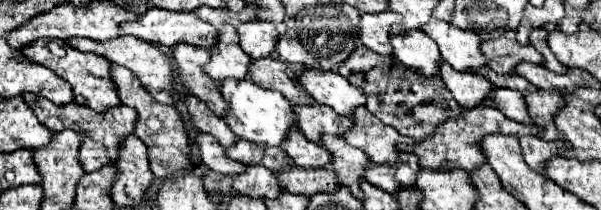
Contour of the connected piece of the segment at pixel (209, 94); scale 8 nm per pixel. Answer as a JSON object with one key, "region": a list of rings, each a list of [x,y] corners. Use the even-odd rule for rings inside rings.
{"region":[[[175,45],[173,59],[189,91],[195,97],[199,97],[203,103],[207,103],[213,109],[213,113],[225,117],[227,105],[221,95],[219,81],[213,81],[203,69],[205,63],[209,63],[211,53],[207,49],[197,49],[193,45]]]}

